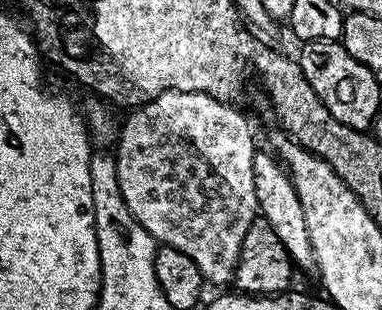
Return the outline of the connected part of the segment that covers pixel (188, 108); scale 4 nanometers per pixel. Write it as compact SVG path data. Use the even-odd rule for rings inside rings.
M169 90L160 96L156 96L150 102L146 102L143 106L131 109L127 113L130 115L127 116L126 123L123 126L121 123L120 129L116 134L118 154L113 155L114 167L120 184L120 192L124 196L124 204L128 204L128 212L132 212L134 219L153 236L155 243L171 246L180 252L184 252L184 256L188 256L188 260L192 260L192 264L196 264L196 268L200 268L203 279L207 283L229 283L233 279L240 248L244 244L244 232L248 232L248 228L255 222L258 214L256 190L252 188L252 156L256 149L254 134L250 131L249 120L240 111L233 110L234 108L231 103L221 102L200 92Z

